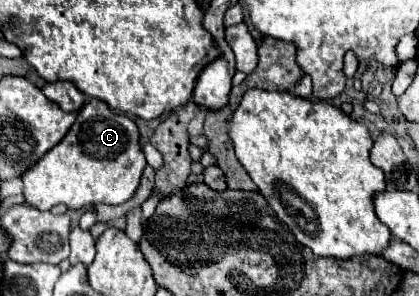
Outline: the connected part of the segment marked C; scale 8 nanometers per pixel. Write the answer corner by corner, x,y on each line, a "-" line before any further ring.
89,100
67,136
25,170
21,176
25,182
23,196
29,206
41,212
51,210
55,204
67,204
71,210
87,204
123,204
135,194
145,164
135,122
109,110
101,100

